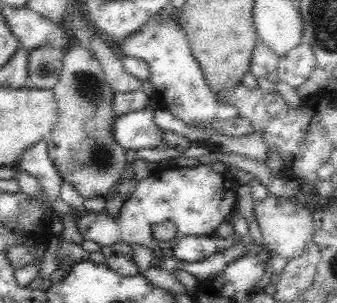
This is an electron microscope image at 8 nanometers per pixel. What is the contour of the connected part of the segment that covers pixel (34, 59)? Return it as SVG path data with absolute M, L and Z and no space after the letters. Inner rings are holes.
M40 48L30 54L30 74L24 88L54 90L64 72L64 52L54 48Z

